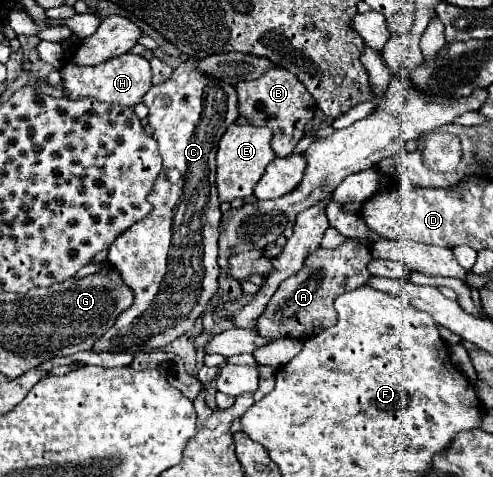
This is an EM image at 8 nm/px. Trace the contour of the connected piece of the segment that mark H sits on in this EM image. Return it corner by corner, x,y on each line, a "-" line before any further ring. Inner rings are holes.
74,53
64,61
62,69
62,89
68,99
86,99
86,97
96,97
102,103
108,105
122,105
134,109
138,103
142,103
142,97
150,91
152,87
152,67
150,61
142,55
126,53
116,59
108,59
98,65
78,65
74,63

